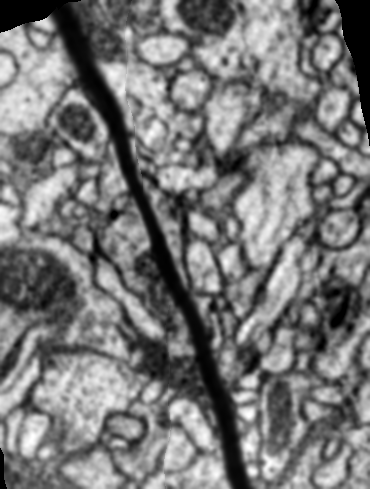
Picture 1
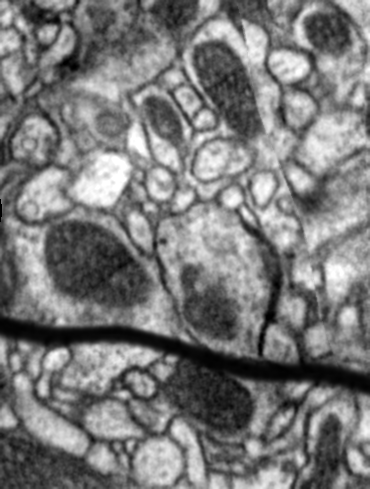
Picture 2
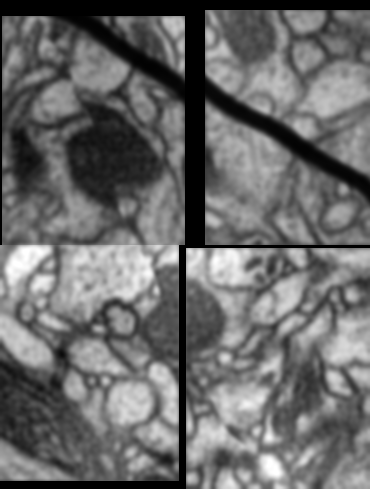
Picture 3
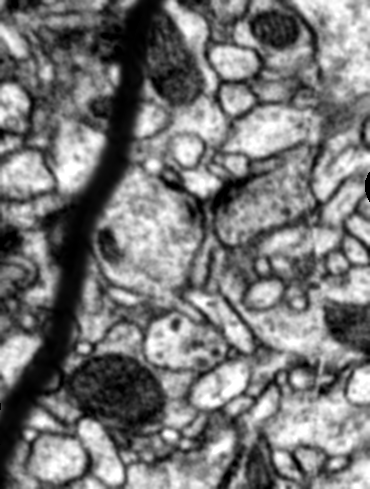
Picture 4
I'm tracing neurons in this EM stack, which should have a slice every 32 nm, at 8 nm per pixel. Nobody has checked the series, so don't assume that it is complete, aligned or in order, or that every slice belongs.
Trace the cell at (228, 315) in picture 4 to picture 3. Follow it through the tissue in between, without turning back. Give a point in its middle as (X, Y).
(292, 224)

